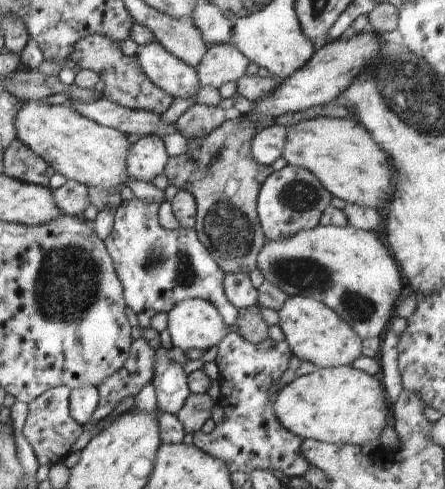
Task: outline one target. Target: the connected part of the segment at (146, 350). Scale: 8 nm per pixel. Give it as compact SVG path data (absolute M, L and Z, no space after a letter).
M143 339L133 340L132 350L129 351L129 363L117 371L111 379L99 385L101 405L93 417L93 427L102 423L114 413L119 403L126 397L135 397L147 384L151 384L155 375L156 351Z

